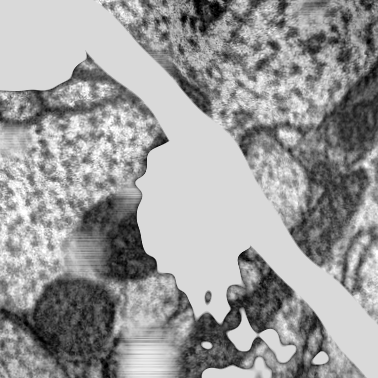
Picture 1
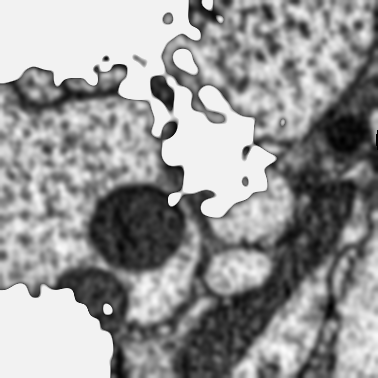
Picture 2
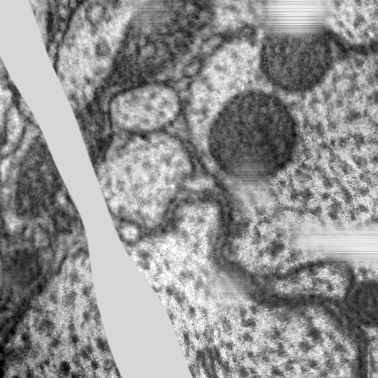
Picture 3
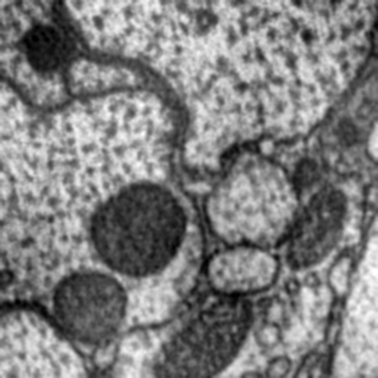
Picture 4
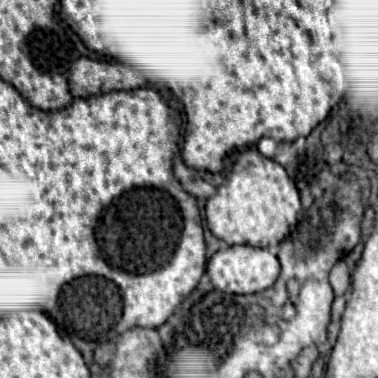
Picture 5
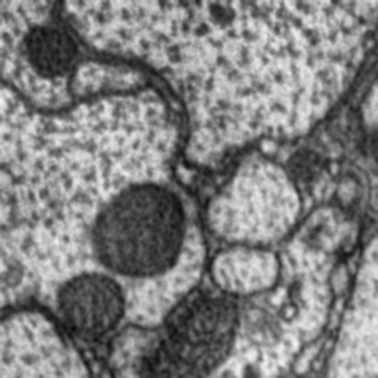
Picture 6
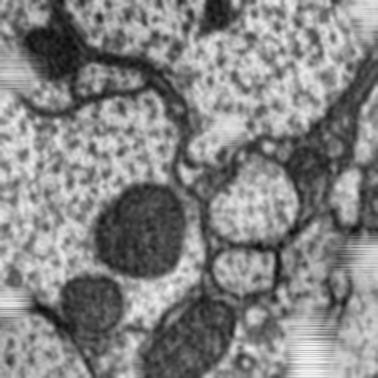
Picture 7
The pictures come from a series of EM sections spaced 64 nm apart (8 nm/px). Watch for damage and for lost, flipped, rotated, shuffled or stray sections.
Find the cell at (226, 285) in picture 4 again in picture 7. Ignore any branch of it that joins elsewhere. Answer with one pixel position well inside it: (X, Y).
(246, 272)

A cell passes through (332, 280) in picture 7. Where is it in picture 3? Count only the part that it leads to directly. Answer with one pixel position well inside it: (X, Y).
(14, 124)

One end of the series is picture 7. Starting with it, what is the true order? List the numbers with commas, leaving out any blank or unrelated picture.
7, 6, 5, 4, 3, 2, 1

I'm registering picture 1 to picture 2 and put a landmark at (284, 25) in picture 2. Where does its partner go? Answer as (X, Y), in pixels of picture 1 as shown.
(303, 8)

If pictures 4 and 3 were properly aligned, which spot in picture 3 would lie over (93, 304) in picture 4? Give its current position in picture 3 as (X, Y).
(292, 56)

